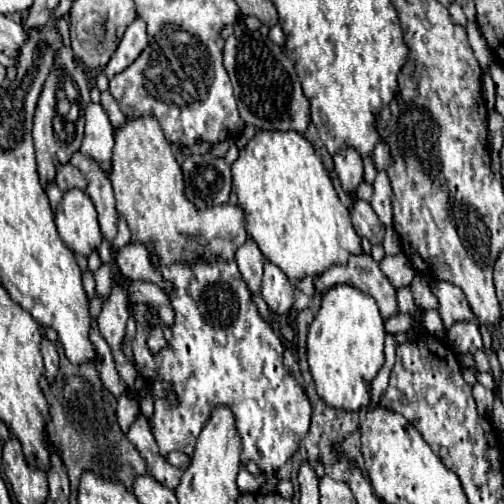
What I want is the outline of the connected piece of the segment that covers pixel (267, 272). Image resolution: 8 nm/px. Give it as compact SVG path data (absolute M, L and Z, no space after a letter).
M266 262L264 266L264 278L260 288L266 304L276 316L288 316L294 304L294 286L288 282L288 276L276 268L272 262Z

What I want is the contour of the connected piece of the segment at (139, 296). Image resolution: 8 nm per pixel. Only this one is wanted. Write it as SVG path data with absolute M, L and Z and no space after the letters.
M126 280L126 292L130 300L140 300L146 304L152 304L154 308L160 310L160 316L166 324L172 324L172 306L168 304L168 296L152 282L132 282Z

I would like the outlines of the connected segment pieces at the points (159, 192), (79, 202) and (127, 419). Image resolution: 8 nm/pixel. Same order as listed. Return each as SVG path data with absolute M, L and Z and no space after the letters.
M138 116L128 118L120 128L114 130L114 150L112 150L112 172L110 182L116 196L116 208L126 218L134 240L148 246L152 258L158 258L162 264L172 264L176 260L184 258L198 258L198 256L220 256L222 260L234 258L236 250L246 242L246 212L240 206L224 204L216 208L216 214L208 214L208 208L204 212L196 212L188 200L184 200L184 182L180 166L174 158L174 152L170 148L170 142L166 140L158 120L154 116Z
M80 188L64 192L54 212L54 224L62 242L76 254L90 256L102 242L94 204Z
M122 394L118 398L118 410L116 410L116 416L118 416L118 424L122 428L122 432L126 434L132 420L136 418L136 412L138 412L138 402L132 400L128 394Z

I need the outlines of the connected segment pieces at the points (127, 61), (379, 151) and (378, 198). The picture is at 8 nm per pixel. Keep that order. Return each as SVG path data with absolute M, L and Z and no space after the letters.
M136 18L124 32L124 38L120 40L114 56L110 58L108 66L106 66L106 76L112 78L114 74L122 72L124 68L128 68L138 56L140 52L148 46L148 34L146 34L146 24L142 18Z
M376 144L376 148L370 154L376 170L386 170L390 164L390 156L388 156L388 148L384 148L384 144Z
M378 172L378 176L376 176L374 194L372 194L370 206L374 208L376 216L378 216L384 226L393 224L392 188L388 184L386 172Z

